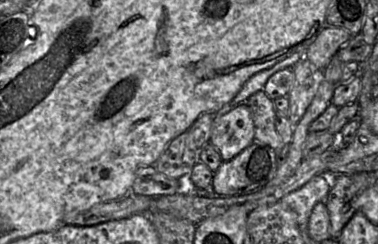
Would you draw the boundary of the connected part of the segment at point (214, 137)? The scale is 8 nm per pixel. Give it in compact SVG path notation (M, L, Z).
M240 103L234 107L227 106L223 112L215 115L209 142L218 150L223 161L230 161L255 141L254 134L250 108L247 103Z

